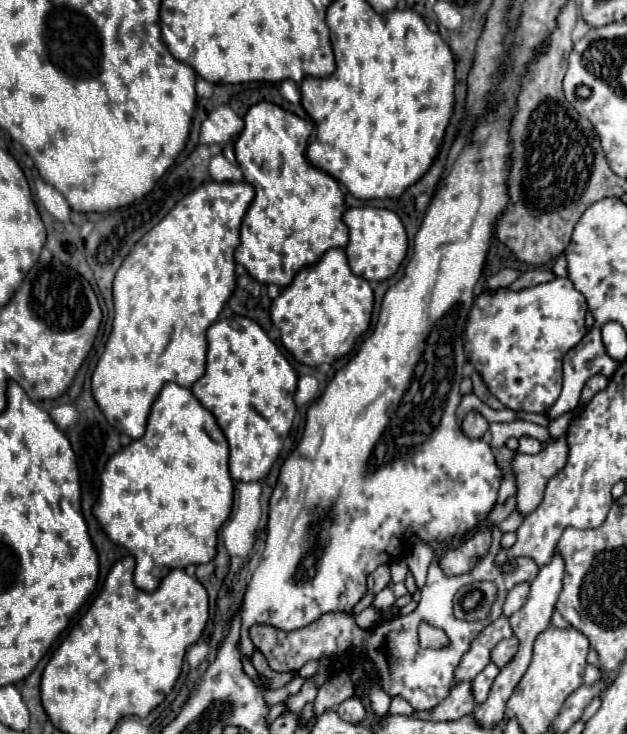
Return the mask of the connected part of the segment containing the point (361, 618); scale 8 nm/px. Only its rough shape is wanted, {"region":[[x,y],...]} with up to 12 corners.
{"region":[[370,606],[356,616],[364,629],[381,621],[382,615]]}

